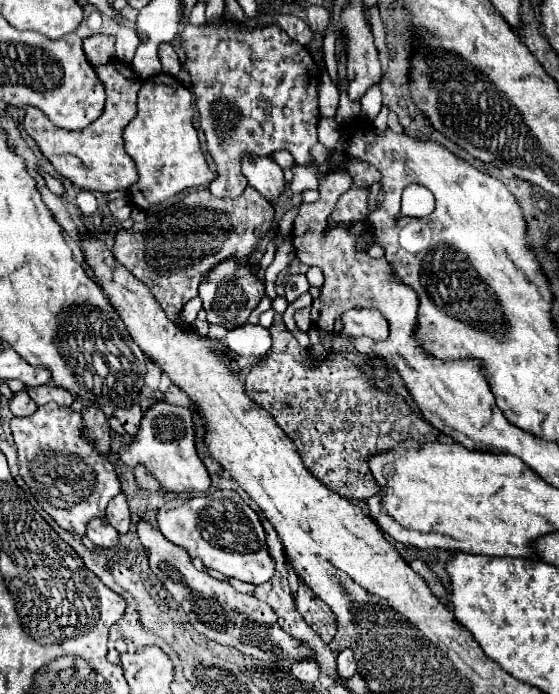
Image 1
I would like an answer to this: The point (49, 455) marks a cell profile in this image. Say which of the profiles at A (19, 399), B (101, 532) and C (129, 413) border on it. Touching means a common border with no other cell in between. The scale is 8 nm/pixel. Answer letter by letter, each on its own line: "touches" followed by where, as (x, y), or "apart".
A: touches (26, 415)
B: touches (92, 519)
C: apart

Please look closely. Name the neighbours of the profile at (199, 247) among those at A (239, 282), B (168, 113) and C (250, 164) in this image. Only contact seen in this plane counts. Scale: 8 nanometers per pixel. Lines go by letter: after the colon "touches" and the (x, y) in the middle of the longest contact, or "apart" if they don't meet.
A: touches (215, 266)
B: touches (191, 188)
C: touches (260, 193)

